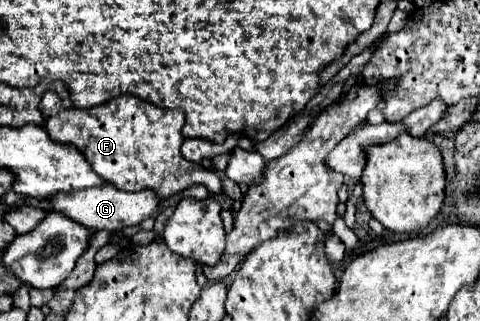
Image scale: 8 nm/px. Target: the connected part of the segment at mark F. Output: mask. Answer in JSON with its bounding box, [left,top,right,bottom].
[38,92,222,200]

